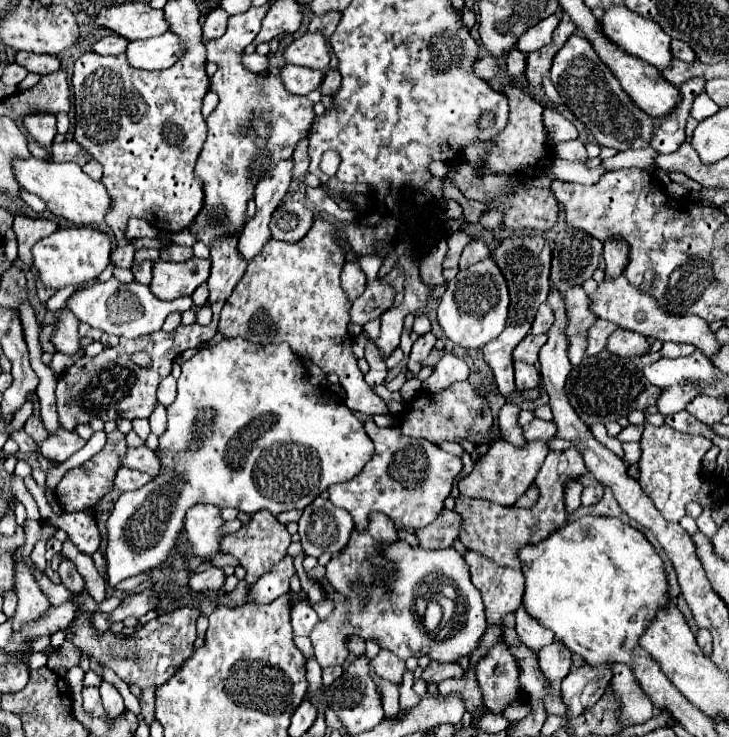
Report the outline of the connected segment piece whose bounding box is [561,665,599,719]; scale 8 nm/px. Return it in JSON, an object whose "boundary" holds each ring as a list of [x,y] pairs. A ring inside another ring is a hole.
{"boundary":[[[585,665],[585,667],[577,667],[573,669],[561,683],[561,695],[563,695],[563,703],[567,705],[567,719],[575,719],[577,715],[583,713],[583,705],[581,705],[581,693],[585,689],[585,685],[597,677],[599,669]]]}

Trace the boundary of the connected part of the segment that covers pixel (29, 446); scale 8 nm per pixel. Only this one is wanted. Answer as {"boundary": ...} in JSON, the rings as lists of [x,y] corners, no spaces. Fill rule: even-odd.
{"boundary":[[[17,429],[11,433],[11,439],[19,445],[19,451],[21,453],[29,453],[29,451],[37,451],[37,445],[33,443],[33,439],[23,431],[23,429]]]}

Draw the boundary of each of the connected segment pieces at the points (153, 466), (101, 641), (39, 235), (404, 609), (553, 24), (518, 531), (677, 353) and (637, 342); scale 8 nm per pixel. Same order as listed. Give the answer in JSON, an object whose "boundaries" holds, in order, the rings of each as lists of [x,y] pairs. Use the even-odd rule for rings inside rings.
{"boundaries":[[[[147,445],[127,447],[125,455],[121,457],[121,465],[129,467],[129,469],[145,471],[145,473],[149,473],[151,477],[157,477],[157,471],[159,471],[159,463],[157,463],[157,459],[155,459],[155,453],[153,453]]],[[[179,607],[157,617],[155,621],[141,625],[131,635],[121,635],[121,633],[111,633],[111,631],[99,633],[89,613],[77,611],[73,623],[65,629],[65,639],[71,641],[81,651],[81,655],[95,659],[101,667],[113,669],[127,685],[139,685],[141,689],[161,687],[163,683],[169,681],[169,677],[175,675],[181,663],[189,655],[193,655],[195,639],[189,639],[189,621],[191,621],[189,607]]],[[[17,215],[15,223],[13,223],[13,231],[15,231],[17,243],[19,243],[19,259],[29,265],[33,243],[51,235],[55,229],[57,229],[57,223],[53,223],[49,219],[29,219],[29,217]]],[[[405,541],[393,543],[385,547],[385,555],[397,563],[395,581],[391,583],[393,591],[387,593],[385,589],[367,589],[363,591],[361,585],[355,585],[358,598],[346,597],[341,604],[336,604],[331,617],[327,621],[319,621],[317,627],[311,633],[311,643],[315,647],[315,659],[321,667],[341,665],[347,659],[347,647],[345,637],[357,635],[361,639],[373,639],[379,643],[381,649],[389,649],[399,659],[407,659],[411,655],[429,655],[435,661],[457,661],[463,655],[471,655],[477,647],[479,637],[485,633],[485,607],[481,603],[481,593],[477,587],[473,587],[469,579],[469,567],[465,559],[453,549],[441,549],[441,551],[427,551],[421,547],[411,547]],[[429,577],[443,577],[449,583],[453,583],[459,591],[459,595],[465,595],[465,615],[463,623],[457,623],[447,637],[439,637],[437,633],[431,633],[425,629],[423,617],[417,615],[415,599],[419,597],[421,585],[427,583]],[[367,598],[368,603],[362,605],[361,599]]],[[[557,13],[547,17],[545,21],[537,23],[525,35],[521,35],[521,39],[517,41],[517,49],[523,51],[523,53],[531,53],[531,51],[537,51],[537,49],[549,45],[551,39],[553,39],[553,31],[557,29],[557,23],[559,23]]],[[[569,447],[567,451],[549,451],[539,475],[537,475],[537,487],[541,491],[541,499],[537,503],[537,507],[531,509],[517,509],[517,507],[501,507],[493,501],[485,501],[485,499],[471,499],[471,497],[457,497],[457,505],[455,511],[463,517],[463,527],[461,527],[461,543],[479,553],[485,555],[487,559],[491,559],[493,563],[501,565],[501,567],[511,567],[521,571],[521,559],[519,559],[519,551],[523,547],[537,545],[541,541],[545,541],[553,531],[557,531],[567,515],[565,515],[565,507],[563,507],[563,483],[567,479],[575,479],[575,477],[583,477],[585,471],[585,463],[581,463],[581,453],[573,451],[573,447]]],[[[665,341],[663,347],[661,347],[661,355],[663,357],[685,357],[689,353],[693,353],[695,347],[693,345],[687,345],[687,343],[673,343],[673,341]]],[[[617,329],[609,337],[607,349],[615,355],[621,355],[621,357],[635,357],[635,355],[643,355],[649,349],[649,343],[647,343],[647,337],[643,337],[635,331]]]]}

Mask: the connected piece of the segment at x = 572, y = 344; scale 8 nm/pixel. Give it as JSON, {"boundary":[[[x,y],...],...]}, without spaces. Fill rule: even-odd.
{"boundary":[[[581,287],[569,289],[563,295],[563,301],[565,301],[565,315],[567,315],[565,335],[569,339],[569,359],[573,367],[577,367],[585,357],[587,333],[599,317],[591,311],[591,301]]]}

